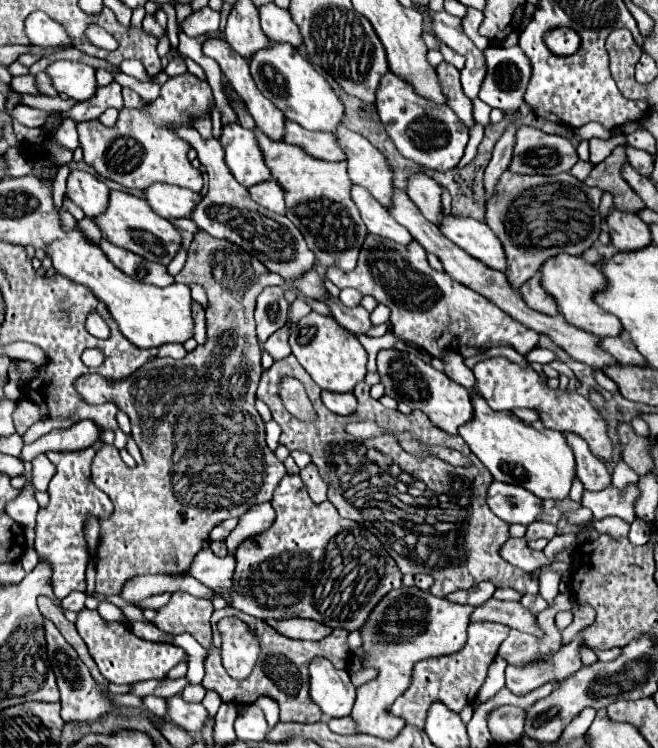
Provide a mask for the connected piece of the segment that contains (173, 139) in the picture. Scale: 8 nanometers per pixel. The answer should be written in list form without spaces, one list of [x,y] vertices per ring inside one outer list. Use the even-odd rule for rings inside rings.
[[[182,74],[176,78],[170,78],[164,86],[162,86],[162,94],[156,102],[152,102],[148,108],[144,110],[128,110],[124,108],[120,112],[120,118],[116,122],[114,128],[108,128],[104,124],[100,124],[100,120],[90,120],[78,126],[78,134],[80,134],[80,146],[84,150],[84,162],[88,166],[92,166],[102,178],[114,180],[126,188],[136,188],[136,190],[146,190],[148,186],[156,184],[156,182],[164,182],[164,184],[176,184],[182,188],[190,188],[194,192],[200,192],[204,186],[202,174],[200,170],[196,170],[190,160],[188,160],[188,144],[184,144],[184,140],[180,140],[178,136],[174,136],[174,132],[170,128],[166,128],[170,122],[172,124],[190,124],[192,118],[204,116],[208,114],[208,106],[212,102],[212,90],[208,86],[208,82],[198,80],[192,74]]]

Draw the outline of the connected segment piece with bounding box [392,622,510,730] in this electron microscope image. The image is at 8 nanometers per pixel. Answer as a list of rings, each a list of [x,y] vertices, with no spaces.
[[[472,622],[468,626],[468,642],[460,652],[456,652],[452,656],[428,658],[428,660],[422,660],[420,664],[416,664],[414,674],[412,674],[412,684],[410,684],[408,692],[404,692],[392,704],[392,714],[402,718],[406,724],[412,724],[418,730],[424,730],[428,708],[432,702],[442,702],[452,712],[460,712],[464,706],[472,704],[480,686],[486,680],[488,666],[496,658],[498,646],[508,636],[508,632],[510,632],[510,628],[504,624]]]

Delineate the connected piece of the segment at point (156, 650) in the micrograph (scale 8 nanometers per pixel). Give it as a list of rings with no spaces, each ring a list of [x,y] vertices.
[[[84,610],[78,614],[76,622],[78,634],[86,642],[90,656],[98,664],[100,672],[114,684],[134,684],[142,680],[152,680],[152,678],[166,678],[166,674],[182,660],[188,660],[188,654],[174,644],[158,644],[158,642],[148,642],[142,638],[136,638],[132,630],[124,622],[104,622],[104,618],[98,612]]]

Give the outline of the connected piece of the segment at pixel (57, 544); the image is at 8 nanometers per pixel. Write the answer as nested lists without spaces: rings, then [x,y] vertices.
[[[99,438],[96,443],[82,452],[46,452],[48,460],[56,466],[56,474],[48,484],[50,502],[46,508],[38,510],[38,524],[36,524],[36,550],[42,558],[46,558],[52,566],[52,588],[58,598],[68,596],[72,590],[86,590],[84,572],[90,560],[88,542],[84,536],[84,528],[88,518],[104,520],[112,514],[112,502],[108,494],[98,490],[90,476],[90,462],[93,461],[96,450],[104,442]]]

